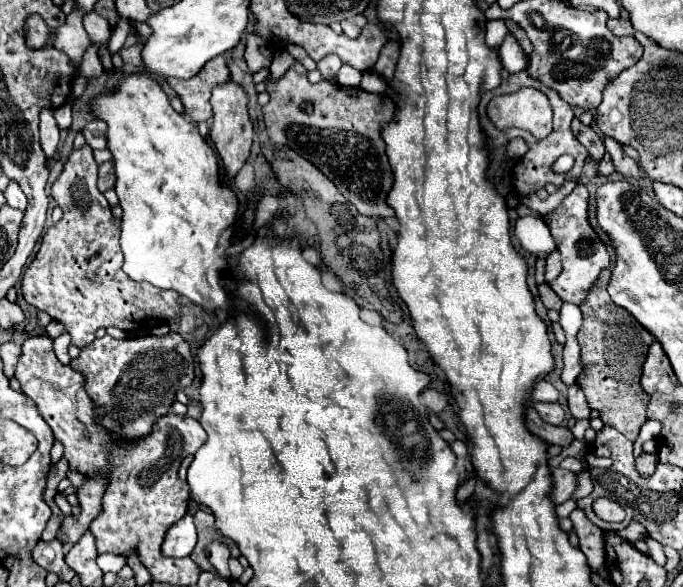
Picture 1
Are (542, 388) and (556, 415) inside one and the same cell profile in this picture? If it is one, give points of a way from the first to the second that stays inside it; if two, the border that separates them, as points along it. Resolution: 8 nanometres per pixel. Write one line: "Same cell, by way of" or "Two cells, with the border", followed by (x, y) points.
Two cells, with the border (533, 405), (537, 402), (547, 404), (558, 402)

